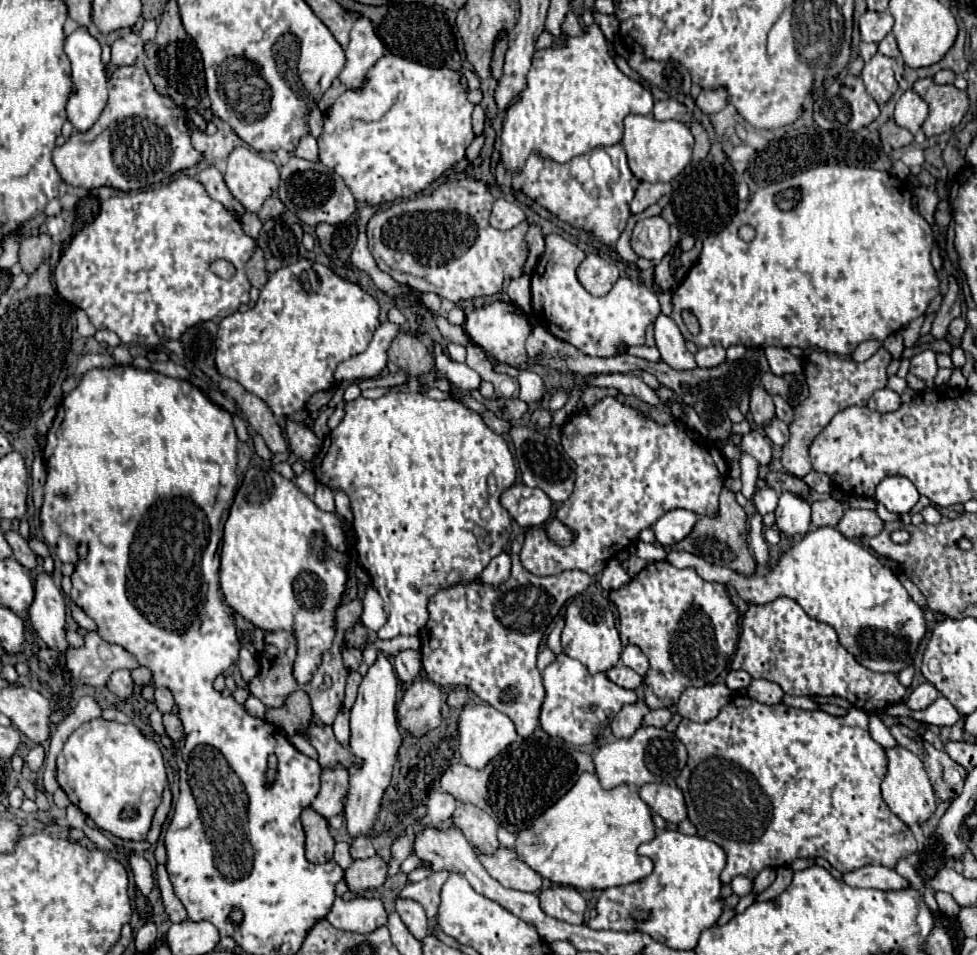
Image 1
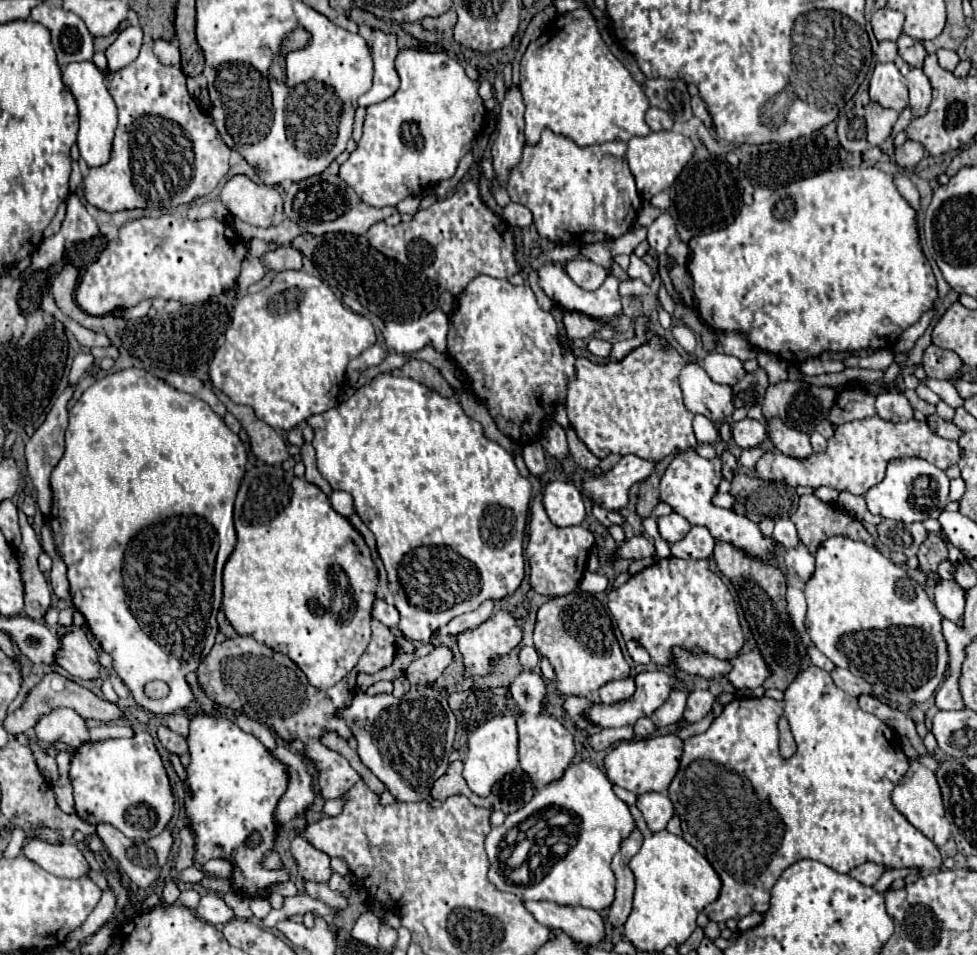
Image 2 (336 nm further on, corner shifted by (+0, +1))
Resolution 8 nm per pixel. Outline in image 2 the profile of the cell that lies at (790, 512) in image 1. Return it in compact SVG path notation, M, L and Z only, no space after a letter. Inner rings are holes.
M799 543L795 549L789 549L785 553L785 563L787 563L787 571L791 575L797 575L793 579L801 581L803 585L811 579L811 575L815 571L815 557L807 551L807 547L803 543Z

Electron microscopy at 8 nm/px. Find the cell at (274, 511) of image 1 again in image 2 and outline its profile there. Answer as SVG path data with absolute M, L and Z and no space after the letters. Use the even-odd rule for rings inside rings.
M257 465L245 473L245 479L239 487L237 501L235 501L235 531L237 531L237 545L223 569L223 613L225 613L227 621L233 625L233 629L239 635L249 635L257 643L263 643L263 645L271 647L273 651L279 651L279 653L287 655L289 659L293 659L293 663L297 663L305 671L305 675L313 687L317 687L317 689L333 687L357 665L359 657L363 655L363 651L367 649L369 639L371 639L369 623L371 623L371 609L373 609L375 591L377 591L377 567L371 559L371 551L369 551L363 535L343 515L339 515L331 507L329 497L317 485L295 477L293 473L285 471L279 465Z

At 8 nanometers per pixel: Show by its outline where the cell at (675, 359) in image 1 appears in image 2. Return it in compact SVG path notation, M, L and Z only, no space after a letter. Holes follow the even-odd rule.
M697 363L681 371L681 391L687 409L695 415L705 415L713 423L723 423L733 415L733 389L713 383Z

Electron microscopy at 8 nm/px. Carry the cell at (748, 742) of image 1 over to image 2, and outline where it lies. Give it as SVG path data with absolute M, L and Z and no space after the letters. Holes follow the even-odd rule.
M809 667L807 671L803 671L801 675L797 675L797 679L791 683L791 687L783 693L783 701L775 701L775 699L769 699L769 697L761 697L761 699L753 699L753 697L739 697L739 699L733 699L725 709L723 713L711 723L711 727L701 733L701 735L695 735L695 737L689 737L685 741L685 751L683 751L683 757L681 757L681 765L679 765L679 771L673 779L673 783L669 785L669 799L675 807L675 813L681 817L681 829L683 829L683 839L693 845L697 851L701 851L709 863L713 865L713 869L717 871L719 879L721 879L721 895L717 901L709 903L703 913L711 919L711 921L727 921L727 919L741 919L745 915L749 915L751 911L761 911L765 913L769 909L769 903L771 903L771 887L773 883L781 877L781 873L801 861L801 859L815 859L815 861L821 861L825 863L827 867L831 867L833 871L837 873L845 873L865 861L871 861L871 863L877 863L877 865L883 865L887 869L921 869L921 871L933 871L941 865L941 855L939 855L939 849L919 831L915 829L905 815L901 815L893 801L891 801L891 793L895 789L895 785L899 783L899 779L907 773L909 769L909 759L905 757L903 749L901 749L901 741L899 737L875 715L871 713L865 713L857 707L857 699L847 695L843 689L839 689L835 683L833 683L833 677L819 669L819 667ZM779 717L787 717L789 721L789 727L791 727L791 733L795 737L795 743L797 743L797 751L793 757L789 759L783 759L781 753L779 753L779 747L777 747L777 719Z

